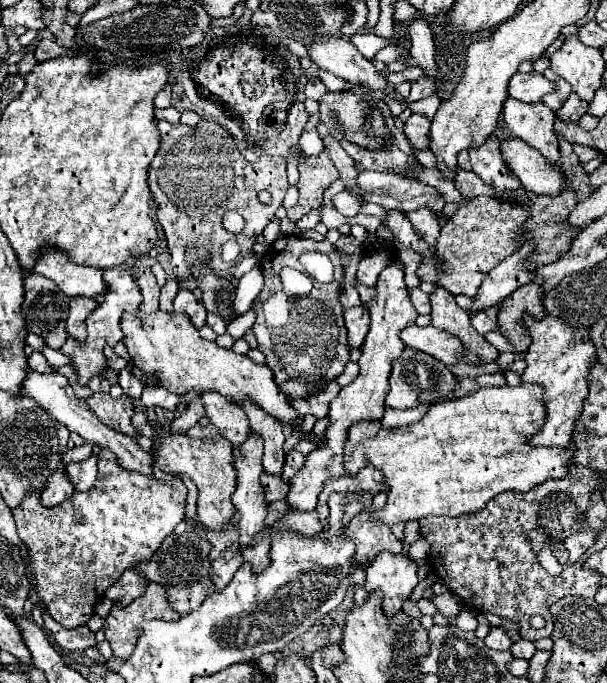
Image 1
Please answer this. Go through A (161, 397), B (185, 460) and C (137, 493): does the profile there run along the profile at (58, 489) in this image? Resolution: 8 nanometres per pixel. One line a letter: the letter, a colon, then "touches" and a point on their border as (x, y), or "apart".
A: apart
B: apart
C: touches (54, 505)

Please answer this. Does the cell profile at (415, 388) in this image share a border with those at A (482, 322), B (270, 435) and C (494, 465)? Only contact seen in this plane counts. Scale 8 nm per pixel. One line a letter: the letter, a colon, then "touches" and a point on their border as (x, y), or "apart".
A: apart
B: apart
C: touches (441, 400)

